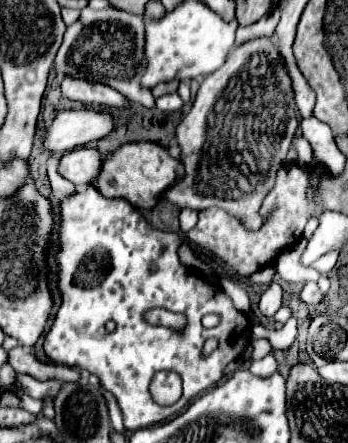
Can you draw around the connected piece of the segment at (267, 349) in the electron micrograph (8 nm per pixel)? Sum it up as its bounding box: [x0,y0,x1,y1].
[251,339,271,359]

